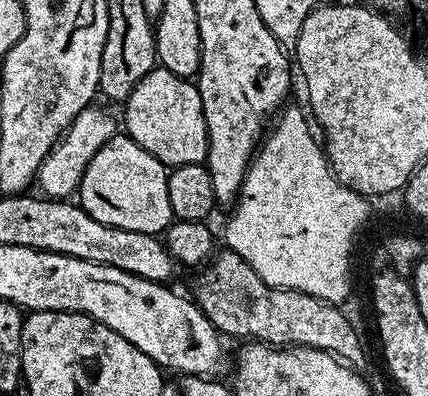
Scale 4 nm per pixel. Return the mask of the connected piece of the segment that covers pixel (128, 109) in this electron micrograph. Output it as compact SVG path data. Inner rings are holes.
M162 67L151 69L134 87L134 91L123 102L124 125L127 136L132 137L150 155L154 155L166 167L177 165L199 165L208 160L208 128L199 88L189 78L179 77Z

